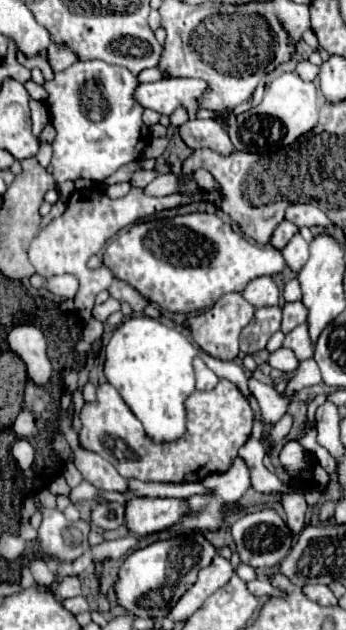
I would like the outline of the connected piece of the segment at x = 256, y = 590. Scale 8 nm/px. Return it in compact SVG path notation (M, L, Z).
M255 579L255 581L247 583L247 587L257 597L265 597L265 595L269 595L269 597L285 597L285 591L273 587L271 581L259 581L259 579Z

